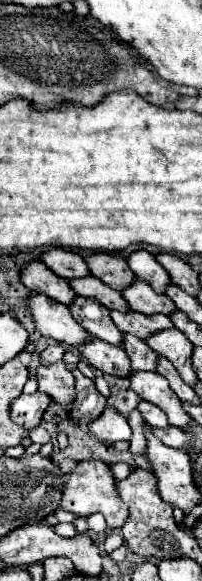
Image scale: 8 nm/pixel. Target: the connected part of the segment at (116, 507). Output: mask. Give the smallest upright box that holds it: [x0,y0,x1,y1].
[61,460,127,530]

